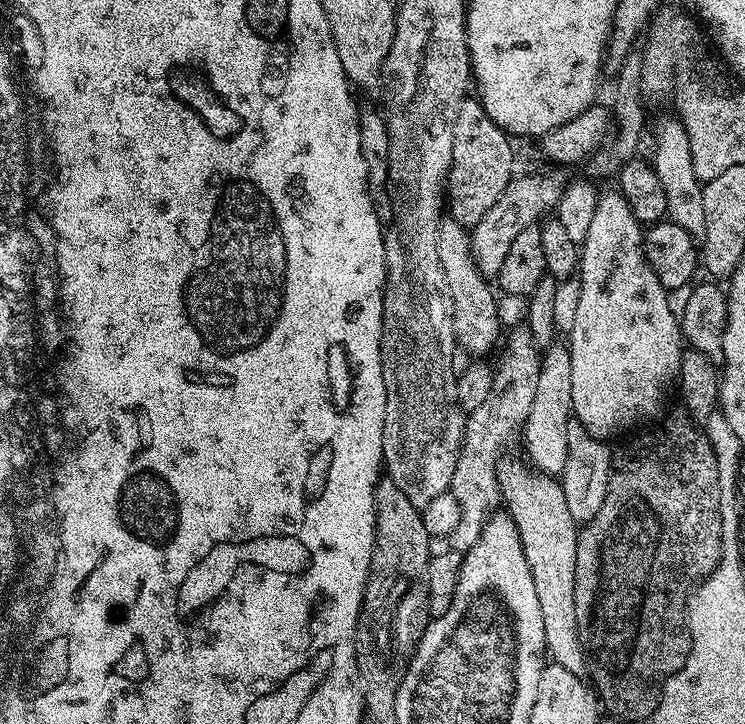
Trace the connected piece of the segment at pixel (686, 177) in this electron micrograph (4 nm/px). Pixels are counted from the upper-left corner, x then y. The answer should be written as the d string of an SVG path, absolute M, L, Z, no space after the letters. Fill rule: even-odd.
M675 114L664 116L656 124L656 145L652 148L650 163L666 190L667 219L682 226L694 238L703 237L706 230L706 214L702 207L702 181L694 174L694 162L690 154L690 138Z

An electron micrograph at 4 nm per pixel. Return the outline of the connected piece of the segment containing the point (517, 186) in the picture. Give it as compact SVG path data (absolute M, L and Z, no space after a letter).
M513 175L511 182L502 190L502 195L498 197L498 202L482 214L482 218L470 230L472 237L472 257L478 266L478 270L485 278L495 278L502 270L502 261L506 258L507 251L510 250L514 238L522 234L522 230L533 227L537 223L536 219L544 211L555 209L560 203L560 193L562 183L556 176L520 176Z

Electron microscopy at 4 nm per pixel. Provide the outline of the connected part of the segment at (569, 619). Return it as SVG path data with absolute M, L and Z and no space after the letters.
M505 459L498 469L500 490L506 511L516 523L520 541L538 590L542 609L544 646L551 663L570 670L575 676L588 676L588 659L578 638L578 617L574 614L574 558L578 521L566 506L566 494L559 479L533 470L527 463Z

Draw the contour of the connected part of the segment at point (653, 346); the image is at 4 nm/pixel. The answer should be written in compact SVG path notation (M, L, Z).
M597 195L594 218L586 238L579 245L579 269L581 298L574 322L566 338L570 354L570 386L575 423L583 426L594 438L608 442L611 436L648 420L660 412L668 387L677 383L680 359L686 345L680 335L677 313L672 312L668 301L669 289L658 282L658 274L650 270L644 260L644 232L639 220L634 218L624 196Z

